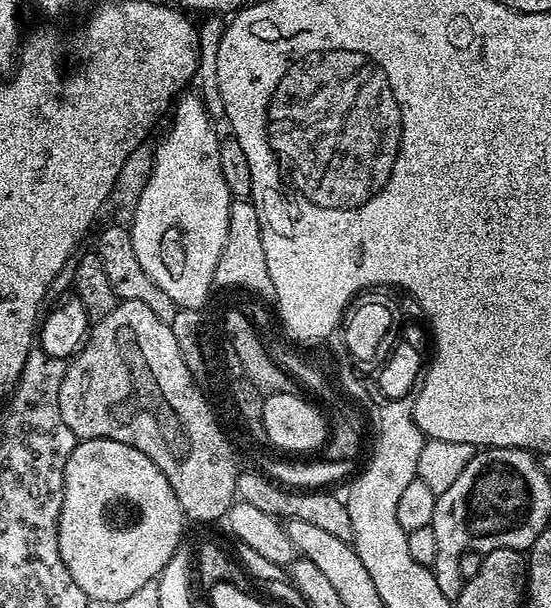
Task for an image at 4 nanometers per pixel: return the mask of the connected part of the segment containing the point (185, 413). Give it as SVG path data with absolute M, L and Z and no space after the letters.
M122 299L107 317L92 324L81 350L68 360L63 385L59 387L59 413L63 413L67 429L71 429L78 440L110 439L139 449L139 453L146 455L167 477L186 520L209 523L212 519L224 520L235 502L237 479L226 474L235 457L214 427L209 407L201 403L201 395L197 395L193 383L189 383L189 374L193 371L194 368L183 361L172 326L159 321L143 301Z

